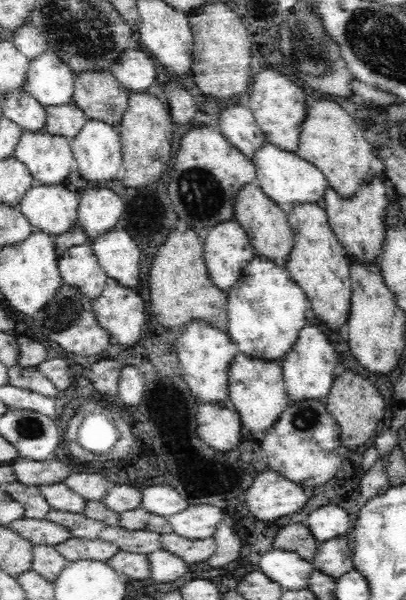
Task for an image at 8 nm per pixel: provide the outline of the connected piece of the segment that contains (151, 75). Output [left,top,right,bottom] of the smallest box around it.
[110,48,156,91]

